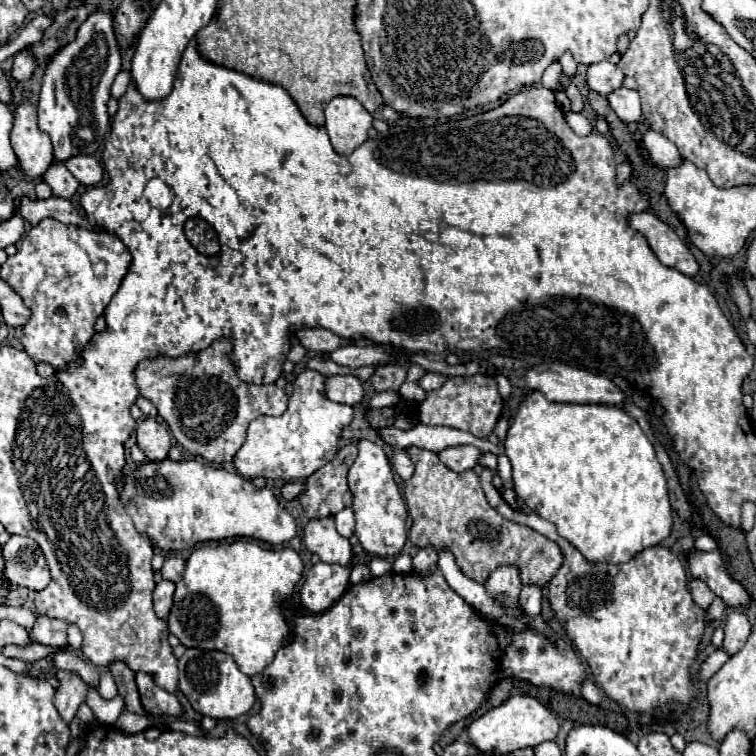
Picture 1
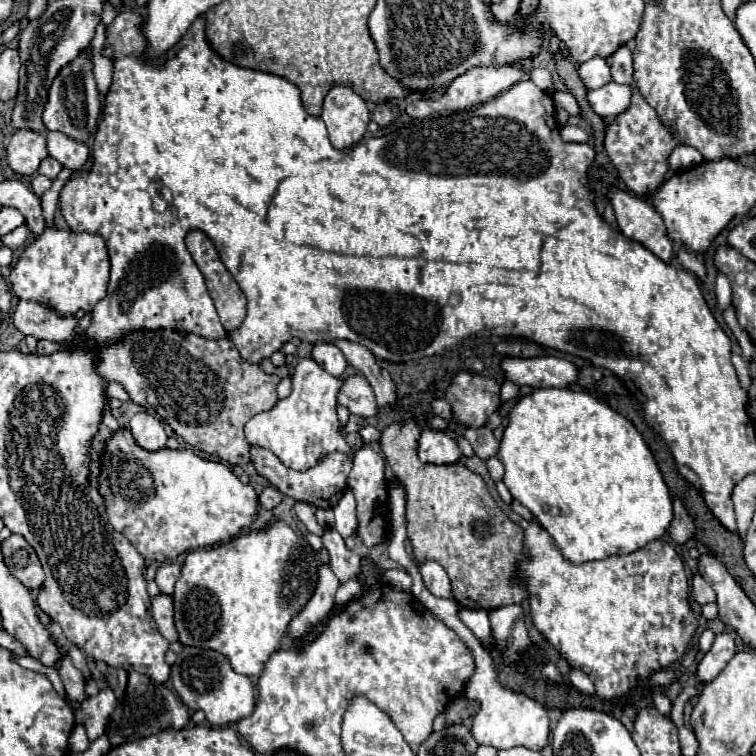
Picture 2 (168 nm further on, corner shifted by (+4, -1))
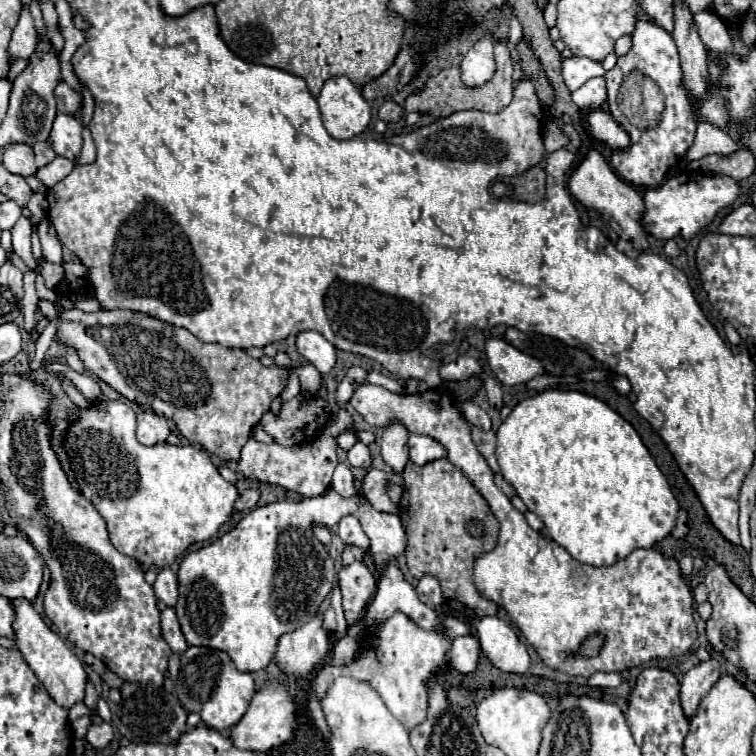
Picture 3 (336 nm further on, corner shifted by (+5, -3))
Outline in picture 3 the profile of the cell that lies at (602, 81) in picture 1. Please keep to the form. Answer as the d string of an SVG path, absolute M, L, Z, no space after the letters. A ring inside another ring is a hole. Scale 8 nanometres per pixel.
M572 56L562 62L562 76L570 90L578 90L586 80L590 80L594 76L604 76L604 74L606 74L606 70L602 68L602 64L596 60L590 60L590 58Z

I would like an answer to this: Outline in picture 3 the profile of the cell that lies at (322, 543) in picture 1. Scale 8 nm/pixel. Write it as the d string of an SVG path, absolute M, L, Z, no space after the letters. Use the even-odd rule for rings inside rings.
M356 560L350 566L338 568L338 584L344 598L346 620L348 624L354 624L364 612L368 598L374 596L378 590L376 578L362 562Z

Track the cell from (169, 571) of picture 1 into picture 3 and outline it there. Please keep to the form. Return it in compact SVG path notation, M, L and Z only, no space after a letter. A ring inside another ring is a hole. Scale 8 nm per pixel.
M162 568L154 582L156 598L162 600L166 606L174 606L178 600L178 578L170 568Z

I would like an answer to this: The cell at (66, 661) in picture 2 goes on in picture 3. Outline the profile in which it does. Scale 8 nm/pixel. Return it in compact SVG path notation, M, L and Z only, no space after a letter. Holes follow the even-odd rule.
M100 722L100 724L90 724L90 726L88 726L86 740L88 740L88 744L92 744L96 750L98 750L98 748L106 748L112 738L114 738L114 732L112 732L110 724Z

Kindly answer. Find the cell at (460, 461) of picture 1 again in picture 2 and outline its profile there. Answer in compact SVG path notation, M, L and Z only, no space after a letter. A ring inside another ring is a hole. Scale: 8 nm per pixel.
M421 430L417 456L421 462L429 464L455 464L461 458L461 450L451 436L435 430Z

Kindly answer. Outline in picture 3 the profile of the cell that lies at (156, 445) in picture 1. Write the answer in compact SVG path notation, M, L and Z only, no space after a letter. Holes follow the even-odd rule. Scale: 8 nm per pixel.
M146 410L146 412L138 414L136 434L138 434L138 440L144 446L154 446L154 444L166 442L168 434L170 434L170 428L168 428L168 422L166 422L164 416L158 416L152 410Z

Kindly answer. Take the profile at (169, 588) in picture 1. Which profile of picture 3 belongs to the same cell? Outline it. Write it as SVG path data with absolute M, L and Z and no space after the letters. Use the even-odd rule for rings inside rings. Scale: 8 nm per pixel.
M174 608L162 610L162 636L168 642L168 646L172 648L172 652L176 652L176 654L182 654L188 648L182 632L180 632L180 624L176 620Z

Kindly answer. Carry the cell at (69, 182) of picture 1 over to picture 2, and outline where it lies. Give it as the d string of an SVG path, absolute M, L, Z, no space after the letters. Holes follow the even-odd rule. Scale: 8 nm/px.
M47 156L47 158L43 158L43 162L41 162L41 166L39 166L39 174L45 174L45 176L49 176L51 180L55 180L57 174L61 172L61 168L63 168L63 166L61 166L55 158Z

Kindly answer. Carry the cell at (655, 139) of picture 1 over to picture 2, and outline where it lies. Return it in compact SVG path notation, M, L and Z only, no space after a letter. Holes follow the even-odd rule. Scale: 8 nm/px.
M677 146L673 150L673 154L669 156L669 166L673 170L685 170L685 168L693 168L699 166L703 162L703 156L697 148L693 146Z

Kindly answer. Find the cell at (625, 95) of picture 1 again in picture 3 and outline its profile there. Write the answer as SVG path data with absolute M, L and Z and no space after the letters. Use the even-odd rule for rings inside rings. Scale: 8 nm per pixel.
M592 78L584 86L572 92L572 100L582 110L600 110L606 102L606 80L604 78Z

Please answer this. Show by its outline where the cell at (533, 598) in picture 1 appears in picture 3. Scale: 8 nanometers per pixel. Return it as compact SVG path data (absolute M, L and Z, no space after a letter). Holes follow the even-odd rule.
M484 616L474 618L472 624L476 628L482 652L496 668L512 674L524 674L528 670L528 650L506 620L498 616Z

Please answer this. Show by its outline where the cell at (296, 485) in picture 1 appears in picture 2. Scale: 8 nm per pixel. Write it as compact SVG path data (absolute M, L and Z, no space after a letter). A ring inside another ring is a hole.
M273 486L265 488L265 490L259 494L259 506L267 508L267 510L275 508L279 502L281 502L281 494L279 494L279 490L275 490Z

